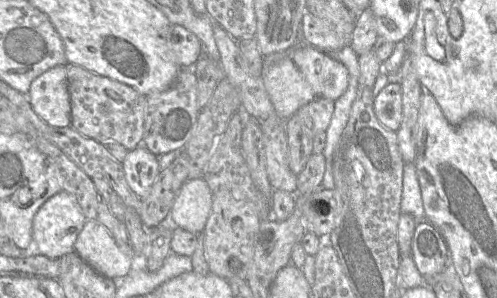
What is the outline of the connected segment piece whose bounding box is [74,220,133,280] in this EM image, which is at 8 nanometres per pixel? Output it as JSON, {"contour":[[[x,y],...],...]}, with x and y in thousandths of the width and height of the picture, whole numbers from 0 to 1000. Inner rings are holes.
{"contour":[[[175,738],[149,822],[151,846],[191,909],[229,936],[249,936],[264,909],[268,852],[254,852],[209,755]]]}

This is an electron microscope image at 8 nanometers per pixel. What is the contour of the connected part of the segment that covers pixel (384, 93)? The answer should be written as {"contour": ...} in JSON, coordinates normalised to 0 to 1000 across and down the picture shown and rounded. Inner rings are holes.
{"contour":[[[801,272],[783,275],[751,332],[751,356],[763,409],[799,443],[809,409],[809,299]]]}

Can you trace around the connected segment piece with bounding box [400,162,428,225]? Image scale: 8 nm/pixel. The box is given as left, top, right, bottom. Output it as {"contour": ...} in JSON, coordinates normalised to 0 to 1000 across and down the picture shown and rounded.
{"contour":[[[835,544],[813,550],[805,701],[809,715],[831,725],[837,738],[837,755],[843,745],[861,742],[855,735],[855,708]]]}

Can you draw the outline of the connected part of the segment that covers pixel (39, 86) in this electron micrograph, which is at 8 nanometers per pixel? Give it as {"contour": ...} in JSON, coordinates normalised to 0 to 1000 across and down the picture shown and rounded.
{"contour":[[[129,218],[111,221],[74,262],[54,315],[70,379],[107,426],[143,426],[143,339]]]}

